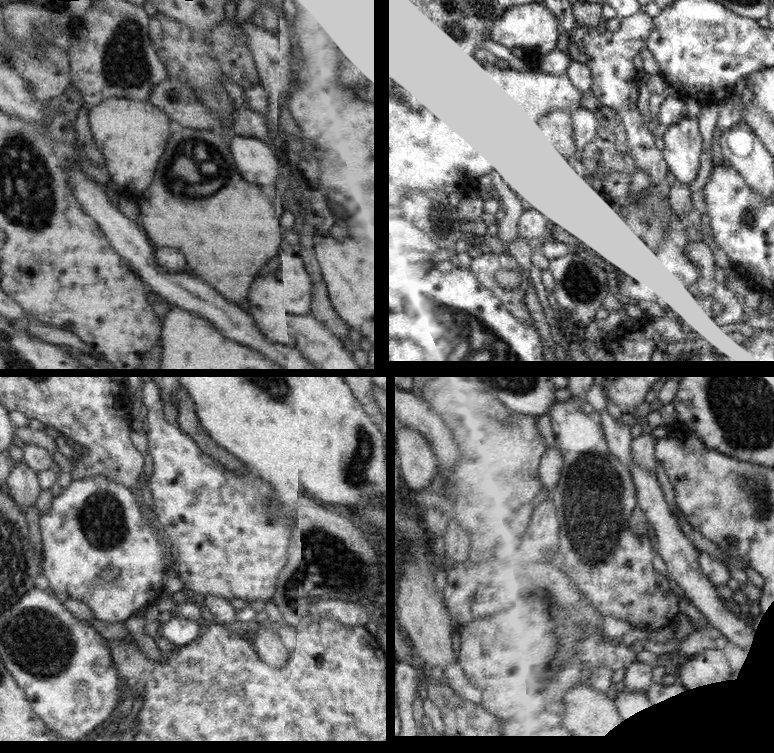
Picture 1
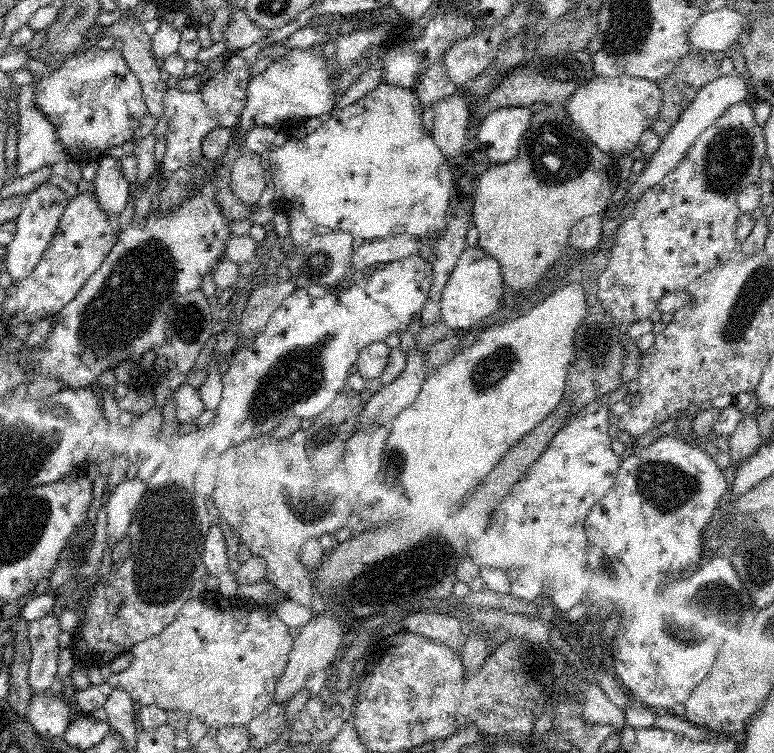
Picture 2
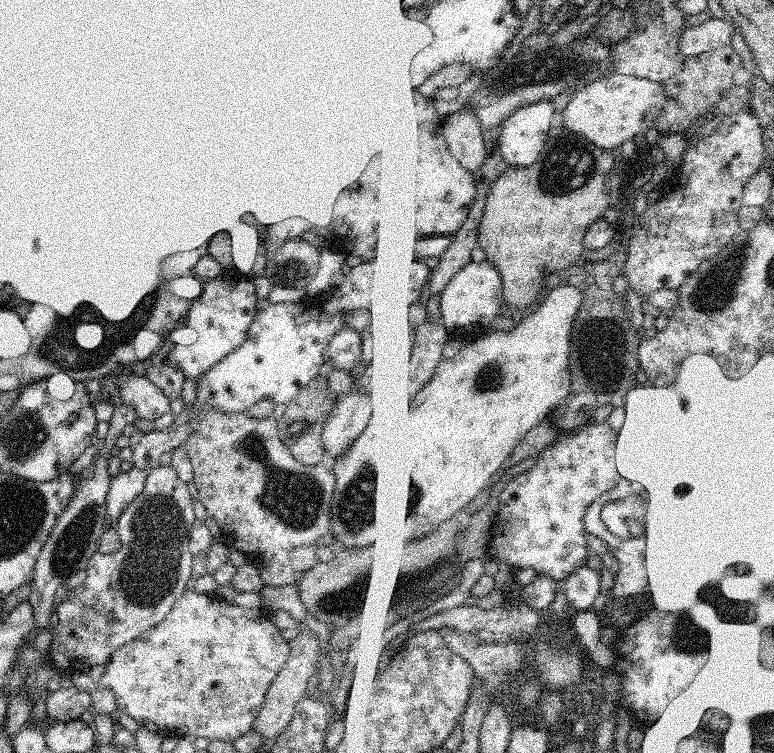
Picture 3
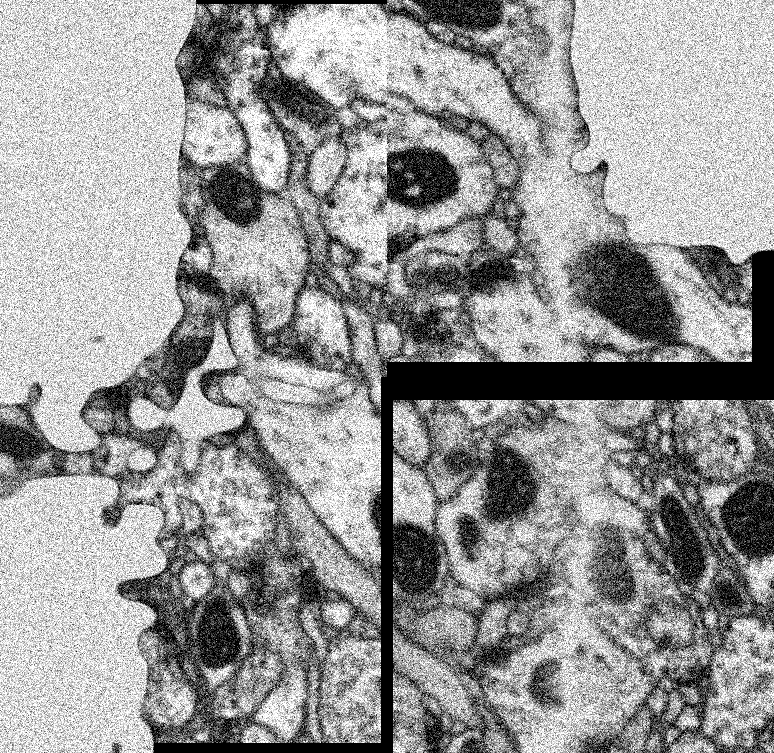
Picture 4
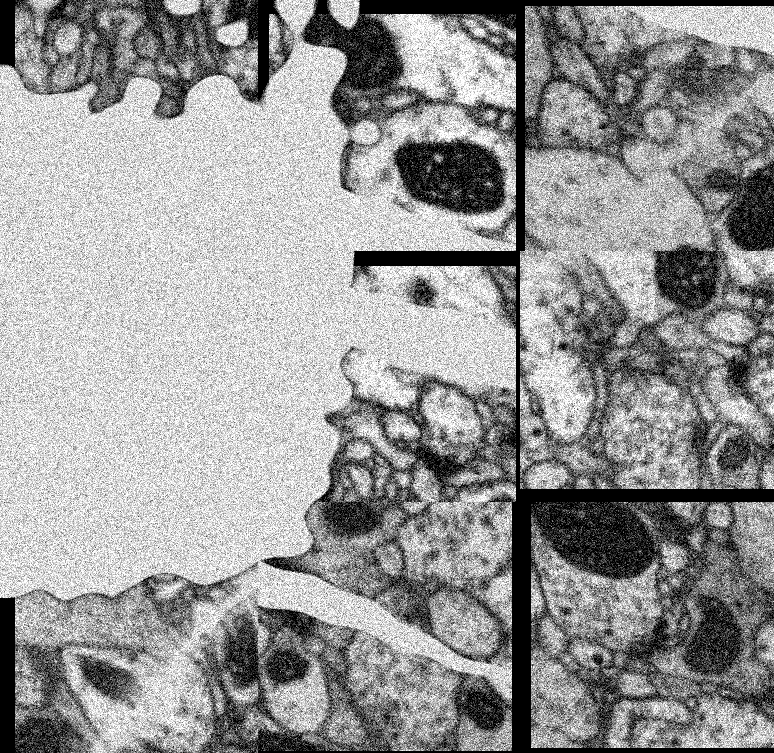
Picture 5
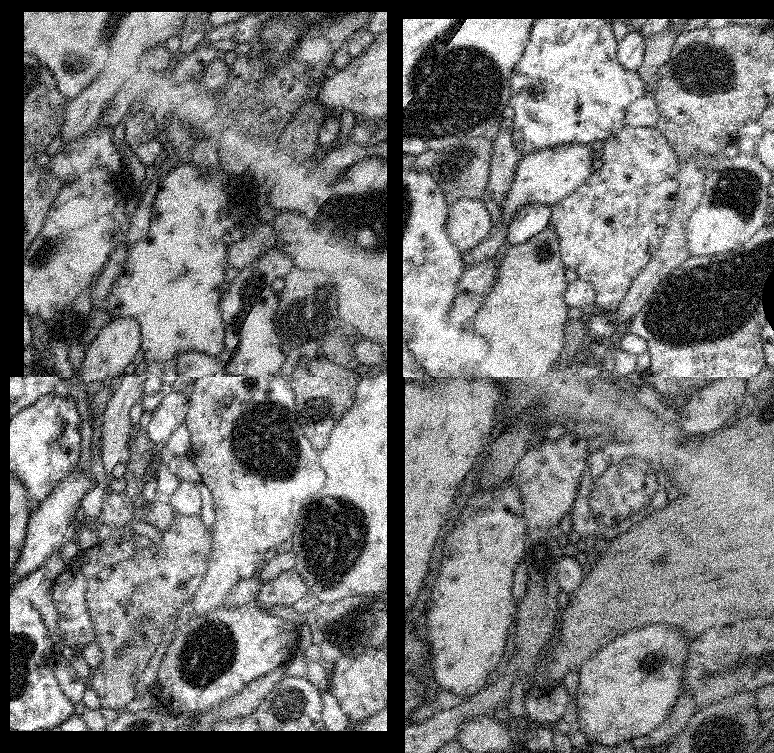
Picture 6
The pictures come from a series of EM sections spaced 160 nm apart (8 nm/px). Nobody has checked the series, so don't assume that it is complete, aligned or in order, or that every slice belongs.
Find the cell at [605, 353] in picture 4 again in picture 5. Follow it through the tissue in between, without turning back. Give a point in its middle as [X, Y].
[398, 426]

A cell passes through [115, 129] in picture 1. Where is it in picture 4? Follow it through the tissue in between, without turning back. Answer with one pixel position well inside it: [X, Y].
[209, 135]

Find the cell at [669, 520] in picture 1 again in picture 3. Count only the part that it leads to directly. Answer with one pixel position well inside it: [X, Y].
[124, 489]

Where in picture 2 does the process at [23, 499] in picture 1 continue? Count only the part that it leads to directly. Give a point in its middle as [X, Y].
[743, 442]

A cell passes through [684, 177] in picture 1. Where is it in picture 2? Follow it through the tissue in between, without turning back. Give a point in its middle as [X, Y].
[112, 191]

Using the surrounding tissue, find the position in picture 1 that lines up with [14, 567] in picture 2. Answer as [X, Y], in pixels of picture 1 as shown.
[754, 532]

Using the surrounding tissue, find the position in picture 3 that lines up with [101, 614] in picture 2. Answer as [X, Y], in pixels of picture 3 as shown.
[89, 617]

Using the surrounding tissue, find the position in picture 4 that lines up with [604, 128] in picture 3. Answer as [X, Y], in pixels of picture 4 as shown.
[195, 143]

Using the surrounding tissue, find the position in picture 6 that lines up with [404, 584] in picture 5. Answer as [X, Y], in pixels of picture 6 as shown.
[632, 130]

